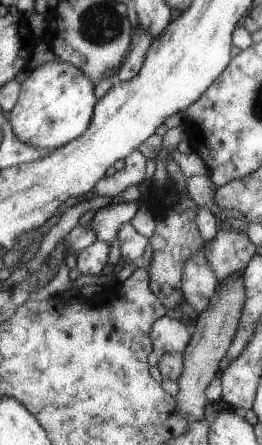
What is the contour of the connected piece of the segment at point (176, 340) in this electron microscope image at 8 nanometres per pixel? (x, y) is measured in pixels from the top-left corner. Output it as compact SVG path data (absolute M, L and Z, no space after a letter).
M169 314L160 317L153 326L152 338L156 350L164 354L183 353L192 340L192 329L188 328L180 319L175 319Z

